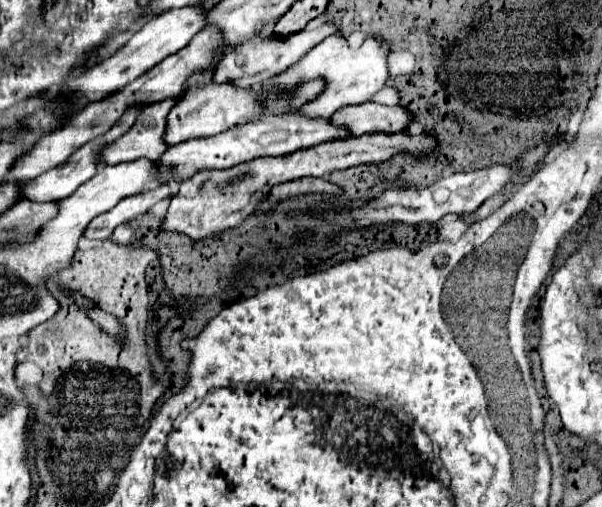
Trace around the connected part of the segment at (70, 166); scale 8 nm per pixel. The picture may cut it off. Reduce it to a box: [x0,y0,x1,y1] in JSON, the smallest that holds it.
[20,106,142,202]

